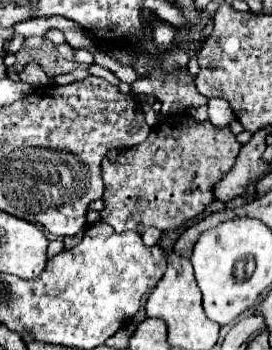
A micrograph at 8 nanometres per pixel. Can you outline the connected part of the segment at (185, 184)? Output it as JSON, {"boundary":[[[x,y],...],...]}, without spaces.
{"boundary":[[[178,113],[164,117],[156,127],[152,127],[148,139],[132,149],[126,149],[118,155],[114,163],[104,159],[104,211],[102,221],[106,221],[114,231],[138,231],[144,233],[148,227],[158,227],[160,231],[174,231],[184,221],[200,215],[212,203],[212,187],[220,181],[234,165],[236,155],[240,151],[240,143],[230,133],[228,127],[216,129],[210,121],[194,123],[190,117]]]}

